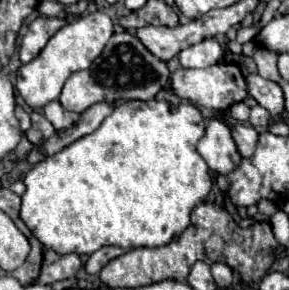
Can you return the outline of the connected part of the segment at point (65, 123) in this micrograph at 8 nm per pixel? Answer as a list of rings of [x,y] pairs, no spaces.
[[[53,100],[49,102],[45,108],[43,108],[43,114],[47,116],[47,120],[55,126],[55,130],[63,130],[63,128],[69,128],[71,124],[75,124],[79,120],[79,114],[75,112],[67,112],[59,100]]]

